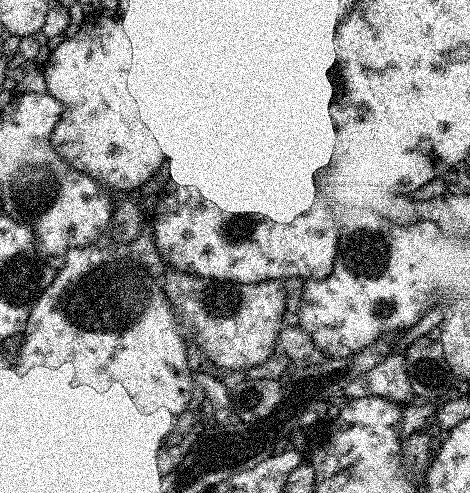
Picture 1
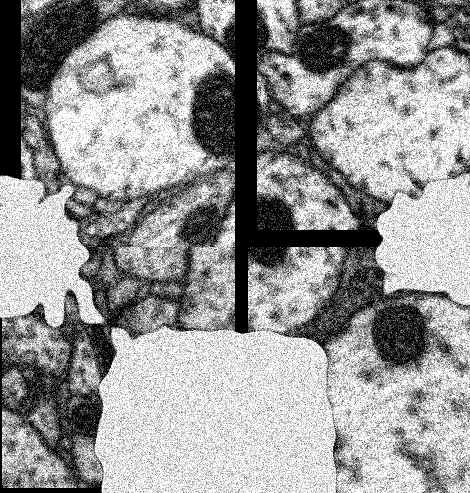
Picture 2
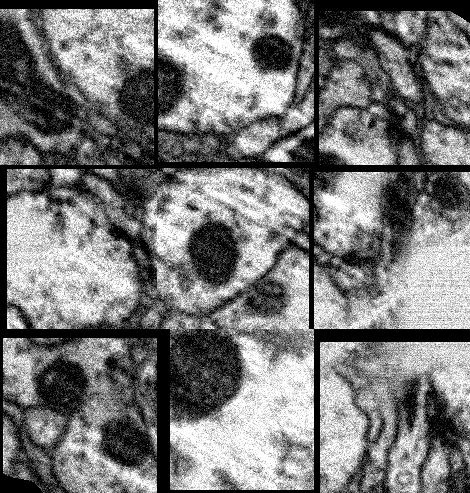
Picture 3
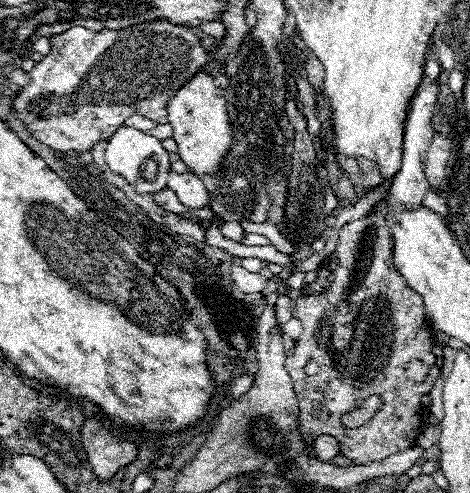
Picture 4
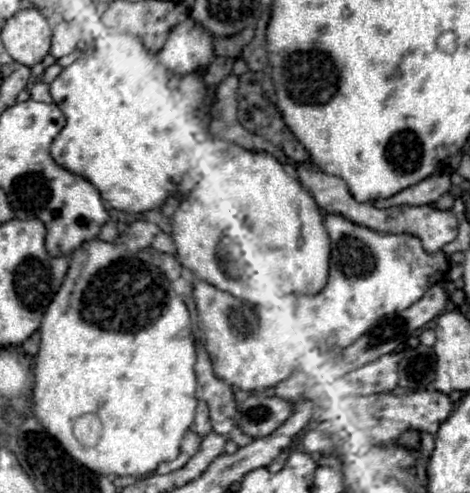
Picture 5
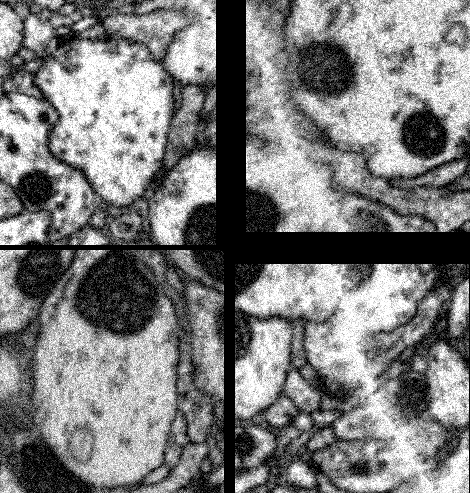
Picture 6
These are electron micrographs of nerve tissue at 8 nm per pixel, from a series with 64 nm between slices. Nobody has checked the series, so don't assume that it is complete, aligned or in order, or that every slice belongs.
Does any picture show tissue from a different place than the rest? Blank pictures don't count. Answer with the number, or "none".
4

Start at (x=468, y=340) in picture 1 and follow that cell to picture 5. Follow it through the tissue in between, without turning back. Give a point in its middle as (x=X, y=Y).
(x=460, y=363)

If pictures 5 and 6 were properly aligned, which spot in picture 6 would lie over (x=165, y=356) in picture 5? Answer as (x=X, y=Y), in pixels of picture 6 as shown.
(x=152, y=361)

